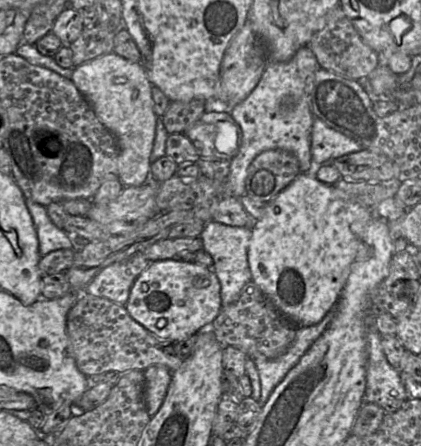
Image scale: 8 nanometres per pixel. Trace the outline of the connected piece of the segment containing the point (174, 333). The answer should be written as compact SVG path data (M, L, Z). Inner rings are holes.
M174 259L150 262L148 267L135 279L125 308L129 315L144 328L163 340L180 341L197 334L204 325L216 318L222 307L220 282L212 269L195 261ZM160 319L166 320L165 326L158 326Z

